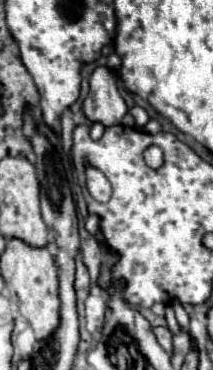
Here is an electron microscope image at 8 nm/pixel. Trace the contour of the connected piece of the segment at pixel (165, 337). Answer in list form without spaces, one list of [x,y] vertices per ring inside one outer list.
[[[154,328],[154,334],[156,334],[160,346],[162,346],[164,350],[172,352],[172,334],[170,334],[170,330],[168,330],[168,328]]]

